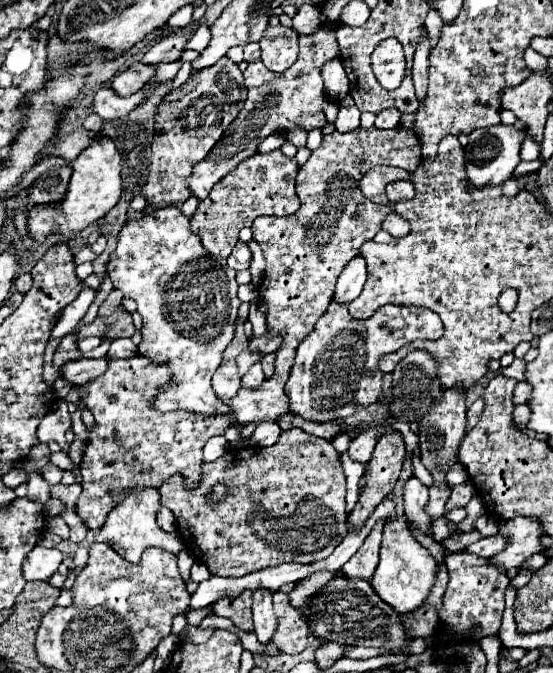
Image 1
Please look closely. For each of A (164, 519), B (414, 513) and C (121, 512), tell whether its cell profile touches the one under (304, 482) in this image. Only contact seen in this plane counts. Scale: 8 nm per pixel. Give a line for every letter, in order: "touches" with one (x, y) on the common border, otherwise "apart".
A: touches (172, 515)
B: apart
C: touches (182, 539)

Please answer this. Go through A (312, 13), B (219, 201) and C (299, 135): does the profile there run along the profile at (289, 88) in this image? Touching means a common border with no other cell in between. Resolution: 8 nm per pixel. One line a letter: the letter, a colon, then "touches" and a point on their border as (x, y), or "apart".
A: touches (311, 31)
B: touches (226, 175)
C: touches (298, 125)

